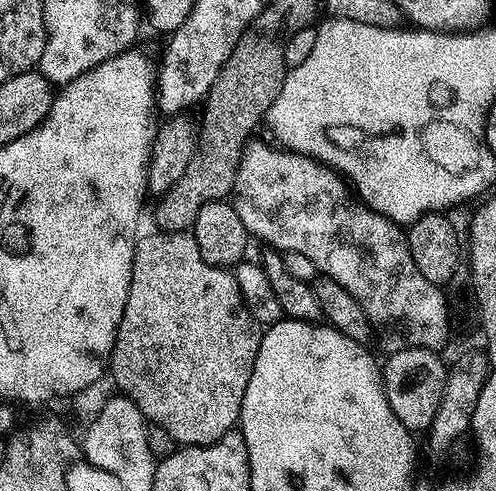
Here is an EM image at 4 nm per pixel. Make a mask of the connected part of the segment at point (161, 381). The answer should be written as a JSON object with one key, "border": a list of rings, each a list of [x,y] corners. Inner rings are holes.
{"border":[[[156,230],[155,235],[143,235],[140,234],[135,239],[135,256],[133,257],[133,277],[129,281],[129,297],[125,301],[125,313],[121,317],[121,325],[117,329],[115,334],[115,344],[111,350],[111,361],[109,364],[109,375],[115,378],[115,383],[120,392],[126,395],[127,398],[132,399],[143,416],[147,418],[148,424],[165,429],[165,433],[169,433],[169,437],[175,439],[176,444],[186,445],[188,447],[204,447],[210,443],[215,443],[221,437],[225,437],[233,428],[238,424],[239,414],[241,413],[241,401],[245,397],[245,385],[249,385],[249,373],[253,373],[253,361],[257,357],[257,349],[259,348],[259,336],[261,334],[260,324],[256,323],[255,318],[249,313],[249,309],[245,305],[245,301],[241,297],[241,293],[237,289],[237,281],[235,280],[234,274],[228,268],[225,267],[214,267],[209,265],[201,257],[201,249],[197,249],[197,241],[195,240],[194,234],[186,231],[161,231]]]}

